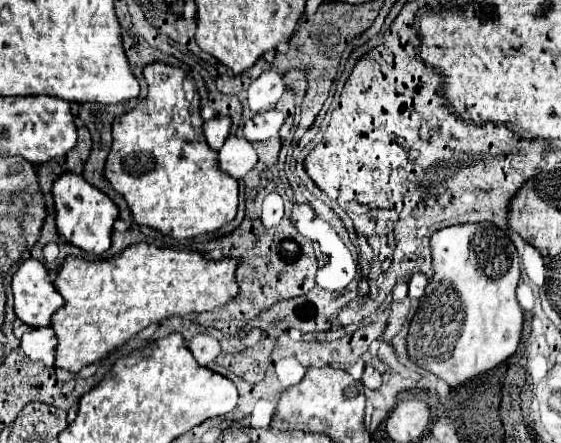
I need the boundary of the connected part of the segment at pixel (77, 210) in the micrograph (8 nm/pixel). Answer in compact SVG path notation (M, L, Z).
M65 172L53 182L53 202L55 202L55 226L59 236L69 244L81 248L89 254L103 254L111 246L113 222L119 216L117 206L95 186L85 182L81 176Z

